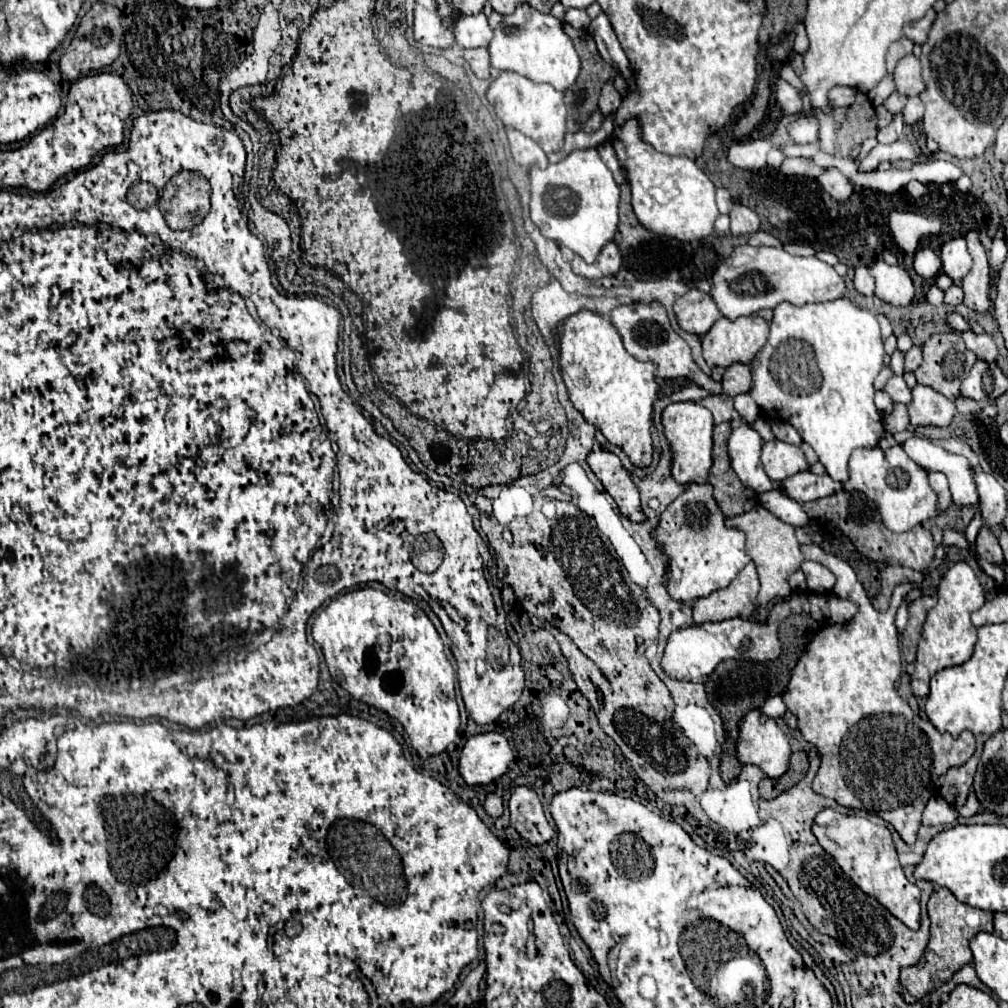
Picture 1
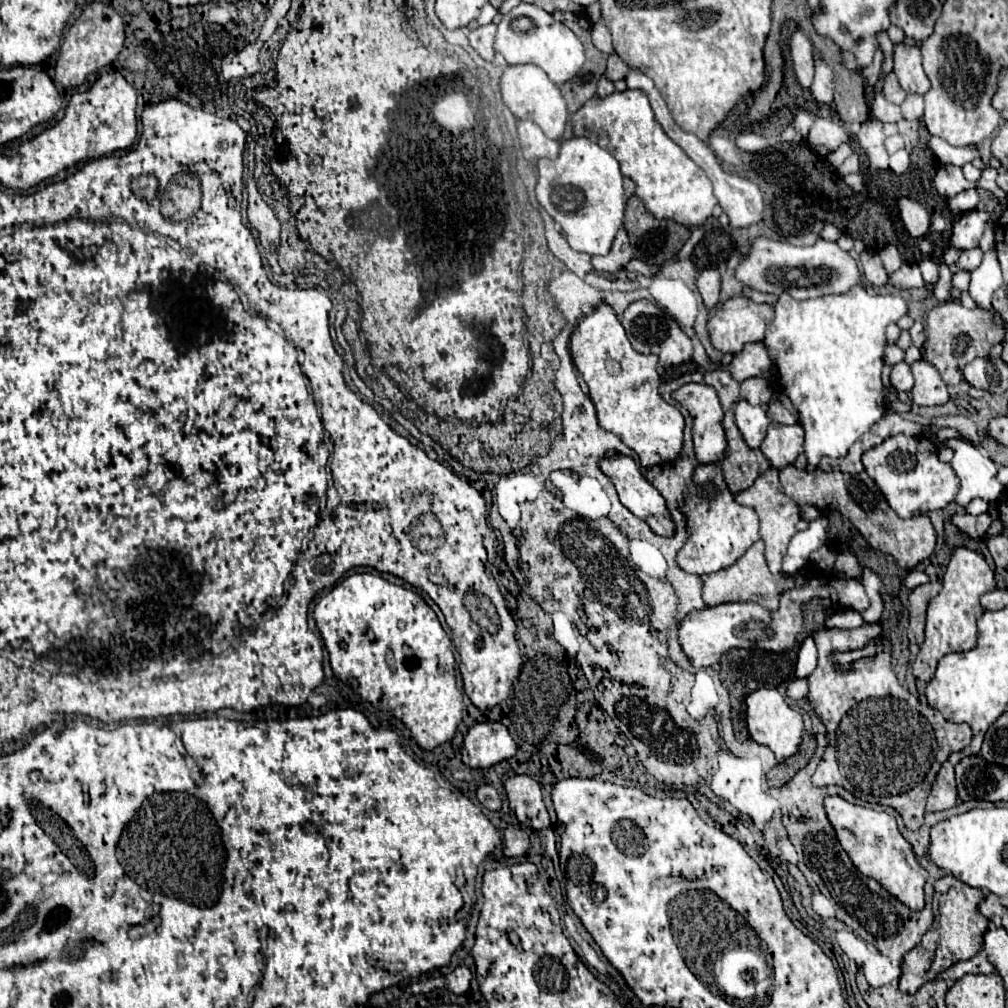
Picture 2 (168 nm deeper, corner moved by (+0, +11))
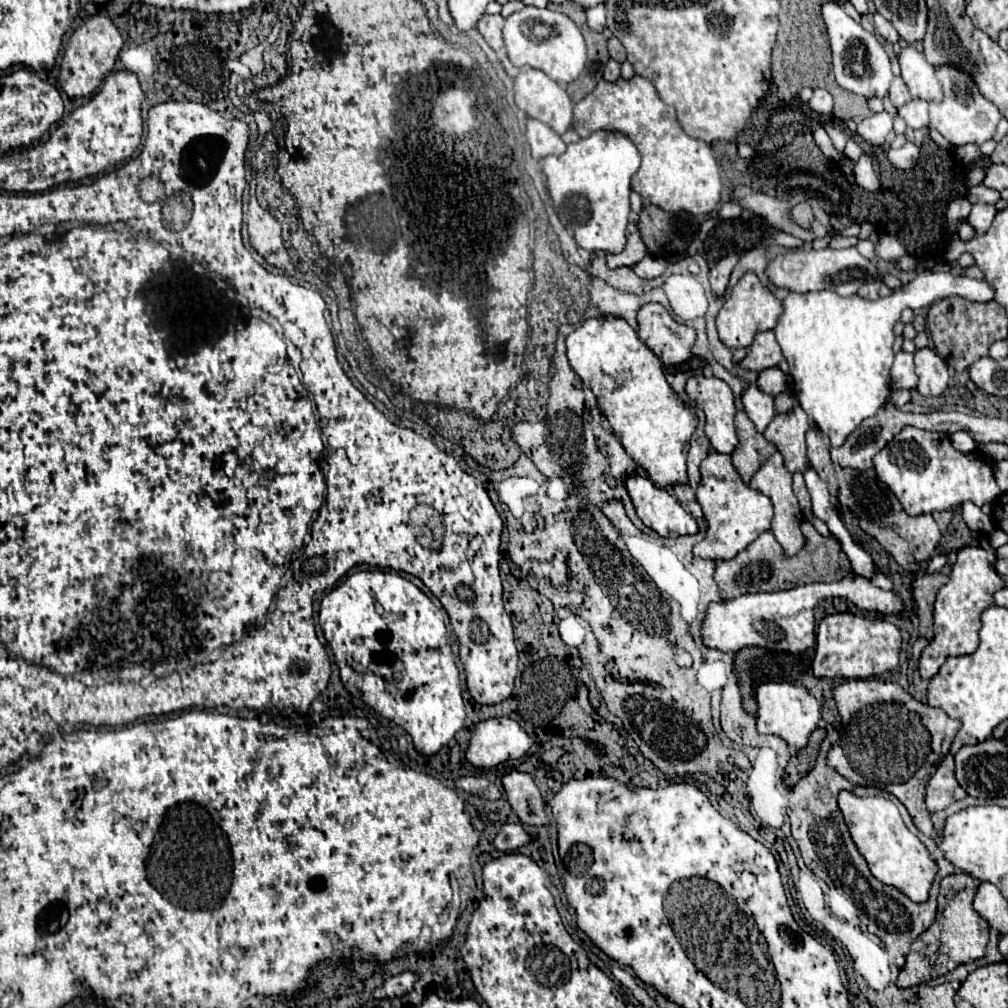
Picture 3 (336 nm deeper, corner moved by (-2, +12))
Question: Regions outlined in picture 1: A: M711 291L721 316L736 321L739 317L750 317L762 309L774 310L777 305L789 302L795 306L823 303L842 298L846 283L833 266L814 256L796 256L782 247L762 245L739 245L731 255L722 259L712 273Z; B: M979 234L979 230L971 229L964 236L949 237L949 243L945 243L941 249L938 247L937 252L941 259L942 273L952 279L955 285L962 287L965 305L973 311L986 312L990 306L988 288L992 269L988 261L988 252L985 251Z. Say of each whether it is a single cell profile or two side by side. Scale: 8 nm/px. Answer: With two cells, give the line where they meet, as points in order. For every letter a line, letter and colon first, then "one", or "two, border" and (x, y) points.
A: one
B: two, border (964, 236), (966, 247), (971, 257), (971, 266), (960, 284)

